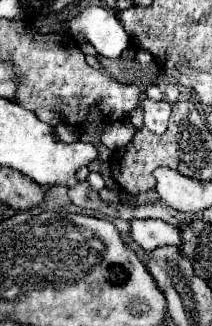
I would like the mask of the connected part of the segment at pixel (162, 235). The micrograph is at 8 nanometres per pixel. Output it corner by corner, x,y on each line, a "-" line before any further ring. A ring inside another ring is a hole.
132,219
130,237
146,251
154,251
164,245
180,245
180,231
176,225
162,219

